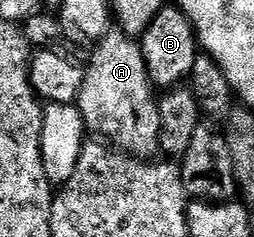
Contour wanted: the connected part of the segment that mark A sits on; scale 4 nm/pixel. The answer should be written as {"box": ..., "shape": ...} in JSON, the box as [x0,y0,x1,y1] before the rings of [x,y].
{"box":[78,31,162,158],"shape":[[[109,31],[93,49],[96,50],[84,70],[78,102],[85,130],[89,134],[97,133],[100,136],[97,138],[133,157],[155,158],[161,152],[162,115],[139,40],[123,31]]]}

